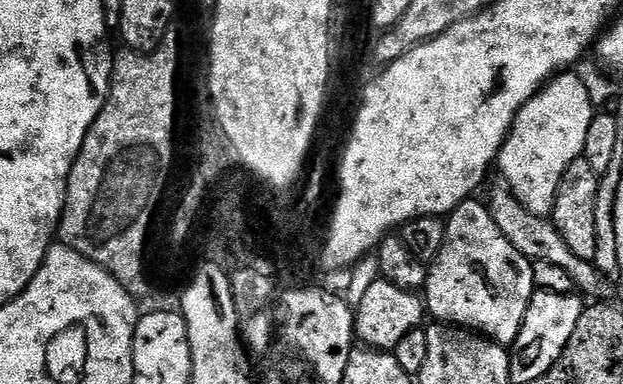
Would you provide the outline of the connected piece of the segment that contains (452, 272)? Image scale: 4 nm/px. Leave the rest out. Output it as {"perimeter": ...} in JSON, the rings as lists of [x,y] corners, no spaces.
{"perimeter":[[[475,200],[462,202],[445,219],[446,239],[434,262],[429,263],[424,306],[431,319],[481,334],[507,348],[518,339],[530,297],[536,289],[534,268],[496,228],[489,209]]]}

